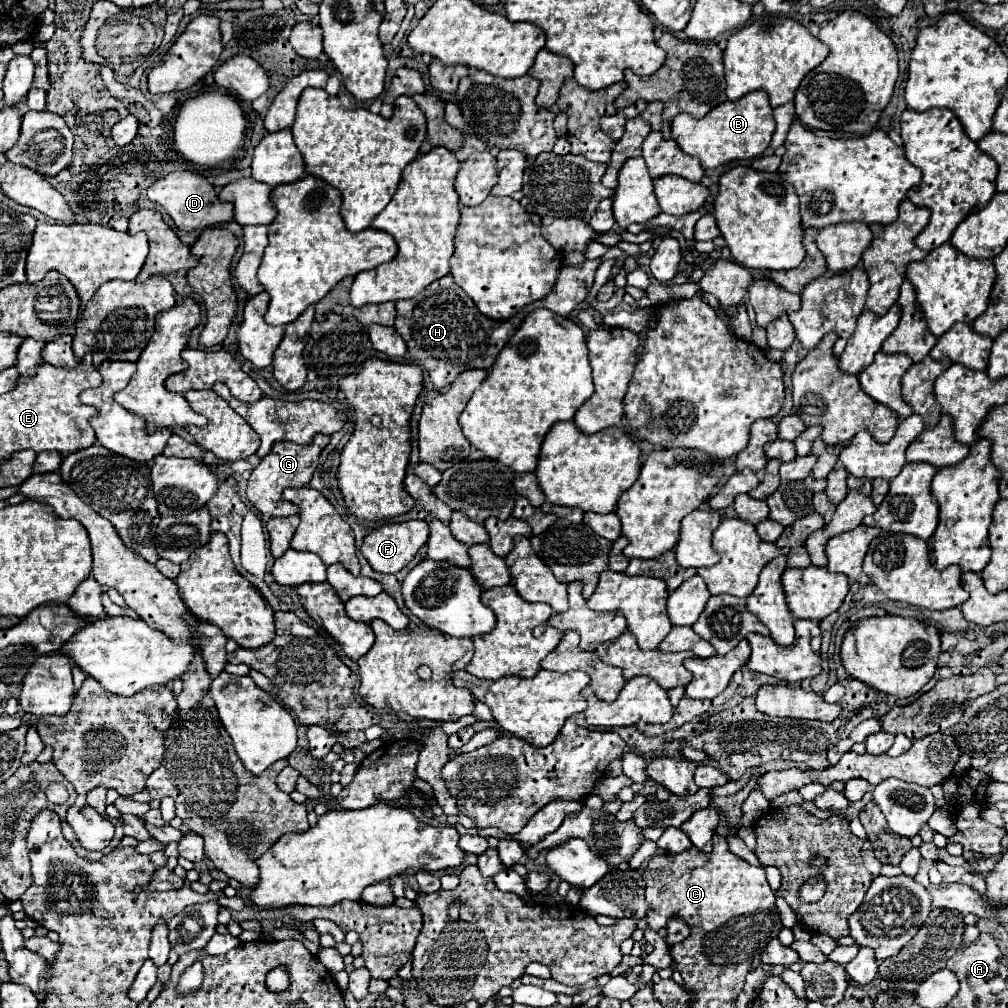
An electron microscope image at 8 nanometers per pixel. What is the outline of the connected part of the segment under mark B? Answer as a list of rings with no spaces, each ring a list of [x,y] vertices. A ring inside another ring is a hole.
[[[763,90],[751,92],[735,102],[723,102],[715,106],[703,118],[691,118],[689,114],[679,114],[671,122],[673,140],[679,144],[683,152],[701,160],[703,168],[717,168],[733,160],[753,160],[761,156],[775,132],[773,108],[769,104],[769,96]]]

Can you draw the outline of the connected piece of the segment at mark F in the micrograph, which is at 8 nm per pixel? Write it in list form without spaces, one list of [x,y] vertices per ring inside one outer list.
[[[425,520],[385,524],[365,536],[361,554],[369,566],[381,574],[395,574],[405,568],[429,538]]]

